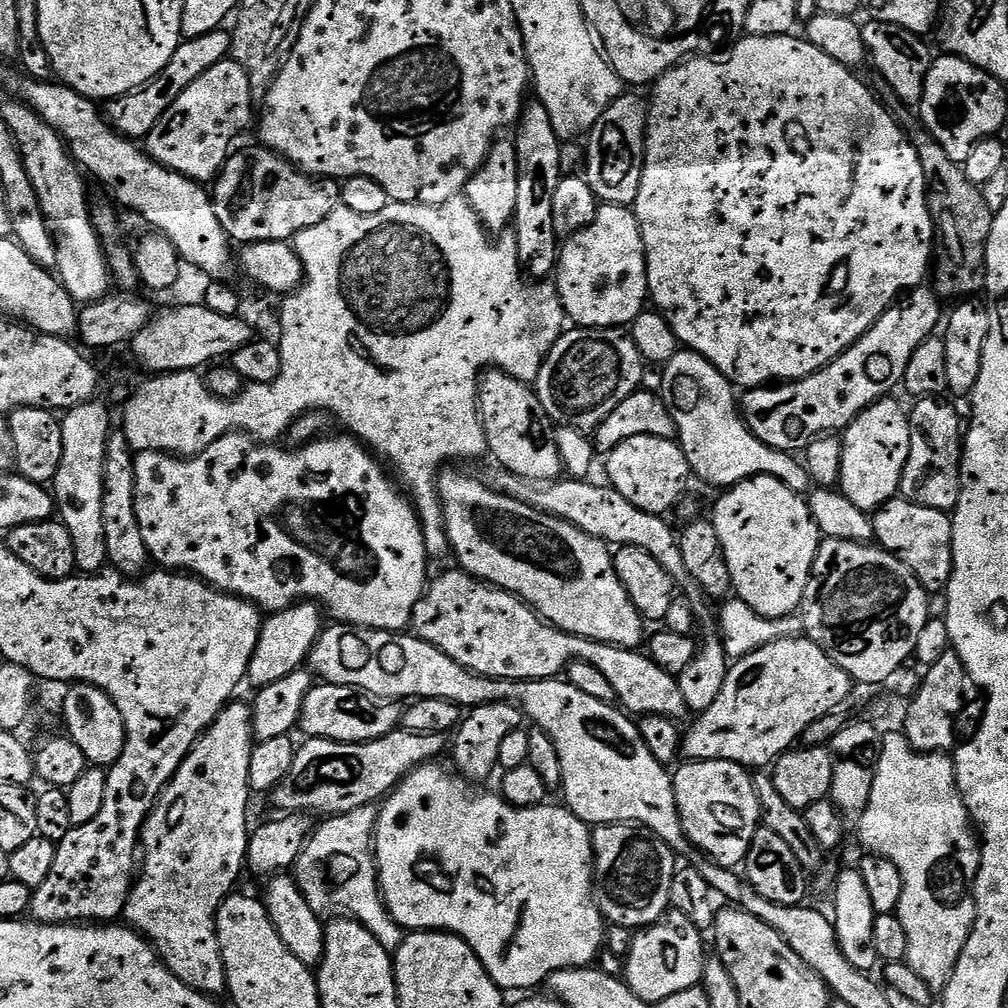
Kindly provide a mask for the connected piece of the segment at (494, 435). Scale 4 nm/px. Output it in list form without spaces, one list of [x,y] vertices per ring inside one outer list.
[[[499,370],[485,371],[480,378],[480,421],[486,430],[486,442],[491,459],[496,459],[503,471],[513,472],[515,476],[533,482],[552,482],[561,475],[556,428],[529,385]]]

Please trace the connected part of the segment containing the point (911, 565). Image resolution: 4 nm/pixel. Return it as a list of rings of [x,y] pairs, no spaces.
[[[903,498],[887,500],[871,517],[879,547],[895,554],[920,579],[929,593],[943,592],[952,577],[952,518]]]

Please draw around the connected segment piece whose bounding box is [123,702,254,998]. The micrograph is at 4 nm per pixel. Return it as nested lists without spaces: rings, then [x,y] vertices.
[[[232,702],[221,708],[212,725],[198,737],[196,745],[188,751],[188,756],[182,762],[182,766],[178,766],[171,782],[165,784],[164,791],[157,798],[152,813],[144,823],[144,828],[140,831],[142,863],[139,865],[138,875],[132,885],[132,892],[128,895],[128,901],[124,903],[123,919],[155,948],[156,955],[164,962],[164,967],[171,970],[172,974],[177,976],[186,986],[190,986],[195,992],[204,993],[209,998],[220,998],[220,995],[225,995],[227,989],[226,970],[223,968],[222,954],[219,952],[218,934],[216,933],[216,913],[220,904],[233,894],[237,887],[235,886],[236,879],[239,878],[240,871],[242,873],[245,871],[248,858],[248,838],[250,835],[250,823],[248,824],[248,796],[250,797],[248,771],[250,770],[250,754],[254,747],[252,710],[247,703],[236,703]]]

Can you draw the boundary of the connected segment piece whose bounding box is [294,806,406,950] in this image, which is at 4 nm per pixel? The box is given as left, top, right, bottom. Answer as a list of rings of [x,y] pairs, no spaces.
[[[369,806],[325,819],[324,825],[313,831],[302,854],[296,859],[294,879],[306,902],[317,914],[332,912],[328,914],[351,916],[366,926],[366,930],[370,930],[370,934],[374,934],[384,948],[395,950],[404,941],[406,932],[394,922],[380,895],[374,855],[376,814],[377,809]]]

